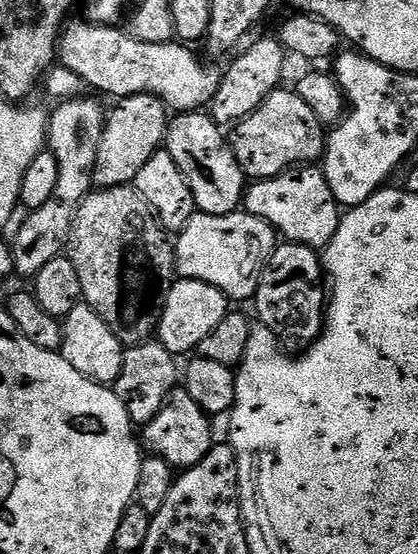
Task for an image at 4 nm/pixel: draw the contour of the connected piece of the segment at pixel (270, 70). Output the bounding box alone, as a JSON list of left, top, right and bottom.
[210,39,286,126]

